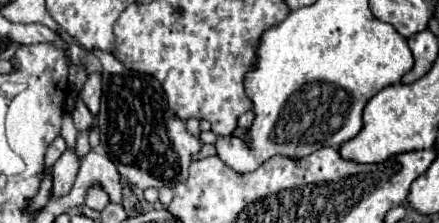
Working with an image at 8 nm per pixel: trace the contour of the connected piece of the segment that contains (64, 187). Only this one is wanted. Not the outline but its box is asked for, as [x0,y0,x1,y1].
[52,147,80,195]

